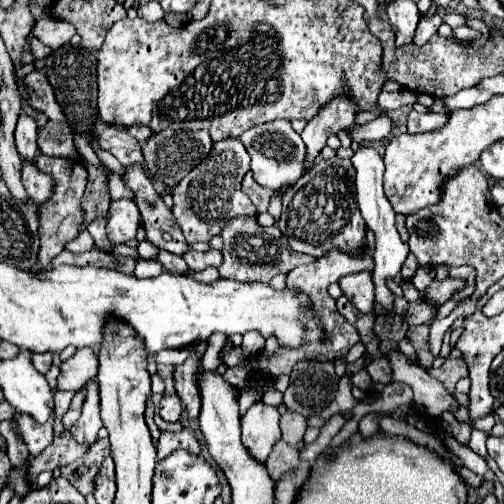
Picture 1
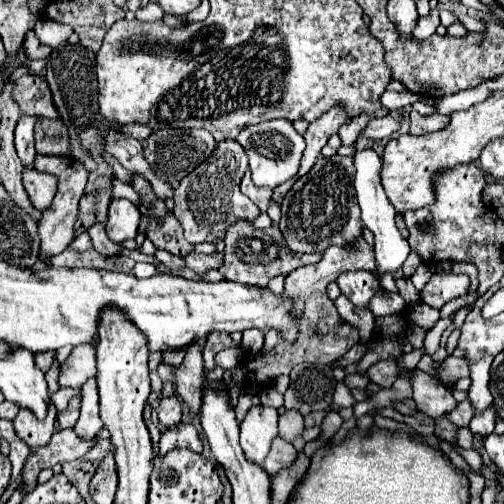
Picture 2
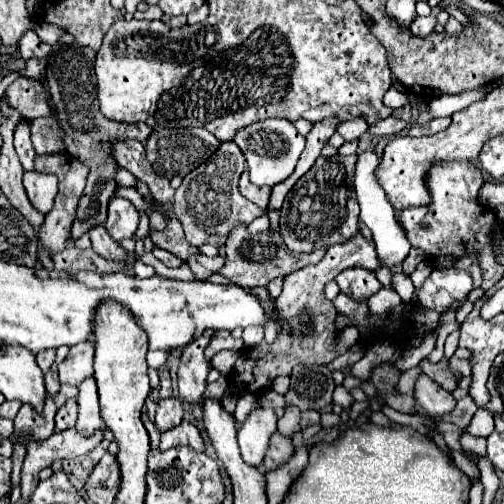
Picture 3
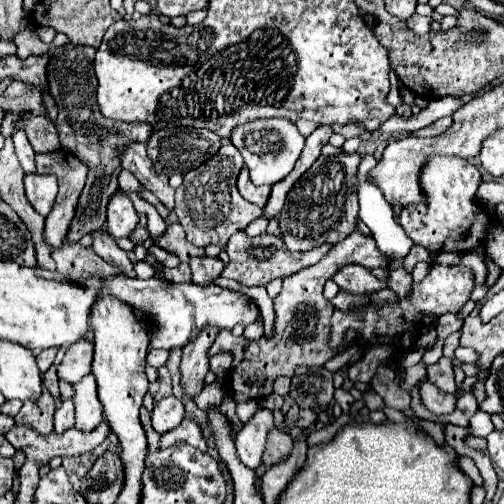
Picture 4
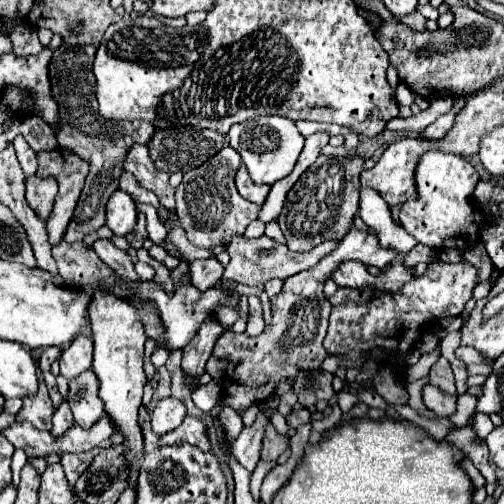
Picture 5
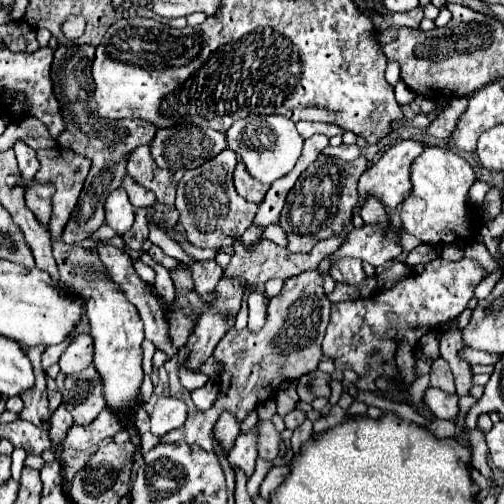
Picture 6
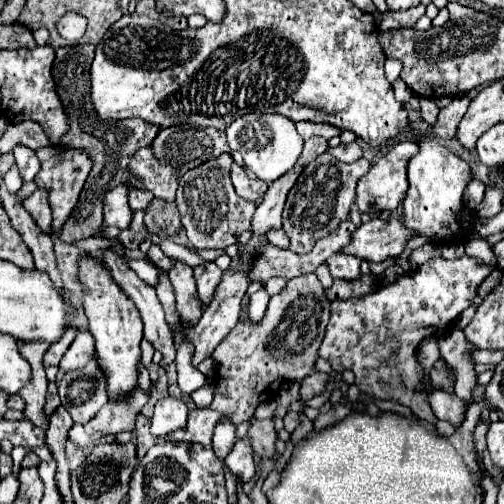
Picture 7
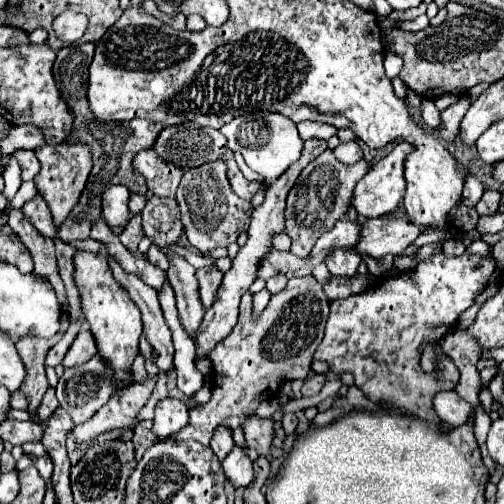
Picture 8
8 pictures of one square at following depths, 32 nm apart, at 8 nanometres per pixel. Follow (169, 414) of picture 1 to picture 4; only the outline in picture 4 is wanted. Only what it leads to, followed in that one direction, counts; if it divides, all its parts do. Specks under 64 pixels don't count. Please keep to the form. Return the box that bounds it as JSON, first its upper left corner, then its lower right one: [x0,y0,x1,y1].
[152,396,184,434]

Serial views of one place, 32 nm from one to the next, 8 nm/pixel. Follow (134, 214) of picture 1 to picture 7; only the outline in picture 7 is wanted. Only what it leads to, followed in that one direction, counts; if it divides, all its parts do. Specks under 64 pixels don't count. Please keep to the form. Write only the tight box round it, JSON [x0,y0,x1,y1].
[104,186,132,230]

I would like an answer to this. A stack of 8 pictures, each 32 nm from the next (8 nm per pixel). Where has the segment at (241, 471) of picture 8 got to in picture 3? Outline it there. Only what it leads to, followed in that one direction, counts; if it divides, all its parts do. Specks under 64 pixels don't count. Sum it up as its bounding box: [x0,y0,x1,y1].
[238,408,276,466]

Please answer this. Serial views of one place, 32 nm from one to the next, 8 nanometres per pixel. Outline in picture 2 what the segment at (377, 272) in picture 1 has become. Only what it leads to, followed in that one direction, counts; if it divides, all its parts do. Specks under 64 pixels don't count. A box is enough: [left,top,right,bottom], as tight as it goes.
[354,150,410,274]

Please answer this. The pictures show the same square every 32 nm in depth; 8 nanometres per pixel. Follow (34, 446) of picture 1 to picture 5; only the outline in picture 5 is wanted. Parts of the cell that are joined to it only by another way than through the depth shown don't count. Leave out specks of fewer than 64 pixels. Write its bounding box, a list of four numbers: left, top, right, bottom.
[16,384,52,430]

